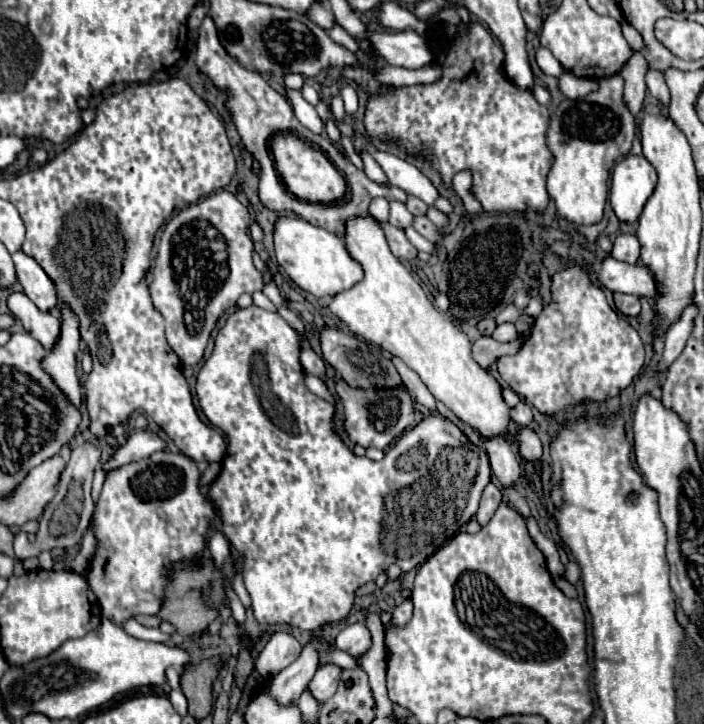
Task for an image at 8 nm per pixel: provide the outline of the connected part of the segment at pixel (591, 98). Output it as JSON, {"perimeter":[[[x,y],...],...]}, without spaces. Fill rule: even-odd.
{"perimeter":[[[619,74],[599,80],[599,88],[579,100],[563,100],[551,118],[547,132],[549,150],[555,156],[547,176],[547,192],[559,216],[577,224],[595,224],[603,218],[607,182],[619,156],[629,154],[635,138],[635,118],[623,102],[623,78]]]}

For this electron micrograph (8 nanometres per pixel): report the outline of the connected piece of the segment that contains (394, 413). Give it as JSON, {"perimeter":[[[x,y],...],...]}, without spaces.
{"perimeter":[[[337,380],[337,394],[341,396],[345,406],[345,428],[349,432],[349,438],[355,444],[361,444],[363,448],[373,446],[373,448],[385,450],[387,446],[391,446],[391,442],[397,436],[401,436],[415,422],[413,400],[401,388],[365,392],[359,388],[349,388],[349,384],[345,384],[343,380]]]}

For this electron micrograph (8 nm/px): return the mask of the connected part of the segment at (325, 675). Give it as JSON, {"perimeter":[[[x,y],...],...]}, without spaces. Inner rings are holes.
{"perimeter":[[[327,664],[327,666],[321,666],[317,670],[317,674],[313,676],[313,680],[309,684],[309,692],[313,694],[313,698],[319,704],[323,704],[325,700],[329,700],[335,694],[337,684],[339,684],[339,672],[341,672],[341,668]]]}

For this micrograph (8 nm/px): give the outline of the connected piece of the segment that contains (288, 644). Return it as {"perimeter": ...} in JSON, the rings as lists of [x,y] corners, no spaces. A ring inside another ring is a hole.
{"perimeter":[[[275,632],[267,642],[267,646],[263,648],[261,656],[255,660],[255,668],[265,680],[269,680],[285,666],[289,666],[293,660],[297,660],[301,650],[303,646],[291,634]]]}

